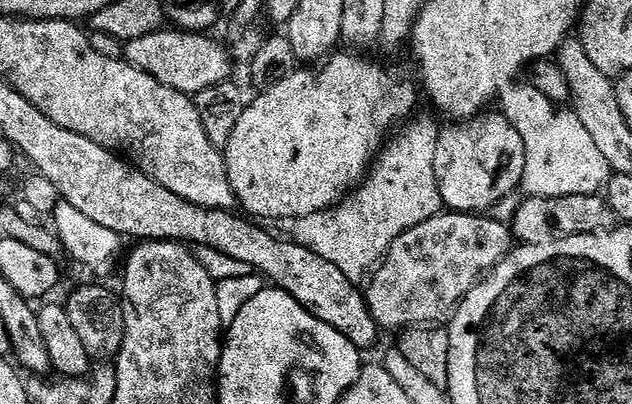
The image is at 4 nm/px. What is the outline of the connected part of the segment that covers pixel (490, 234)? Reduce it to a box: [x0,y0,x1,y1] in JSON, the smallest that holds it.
[365,213,512,331]

